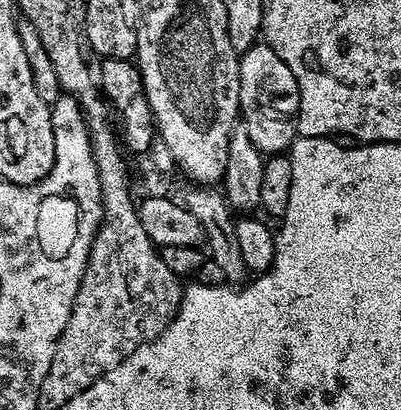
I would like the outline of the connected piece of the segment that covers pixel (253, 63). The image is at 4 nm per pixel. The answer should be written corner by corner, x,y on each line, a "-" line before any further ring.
255,44
247,54
241,55
240,80
242,81
241,121
248,135
248,141
263,156
285,155
293,147
298,132
298,115
302,112
300,88
292,68
276,56
276,52
265,44

